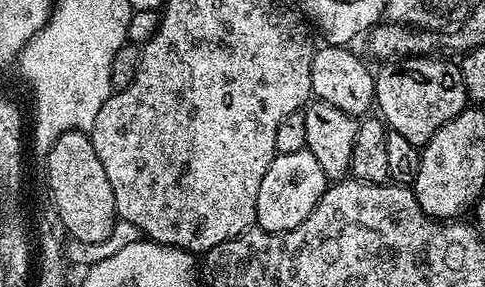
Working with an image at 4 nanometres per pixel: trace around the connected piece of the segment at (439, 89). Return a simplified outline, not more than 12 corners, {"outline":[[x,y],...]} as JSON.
{"outline":[[380,64],[375,103],[388,130],[424,146],[468,108],[458,64]]}

